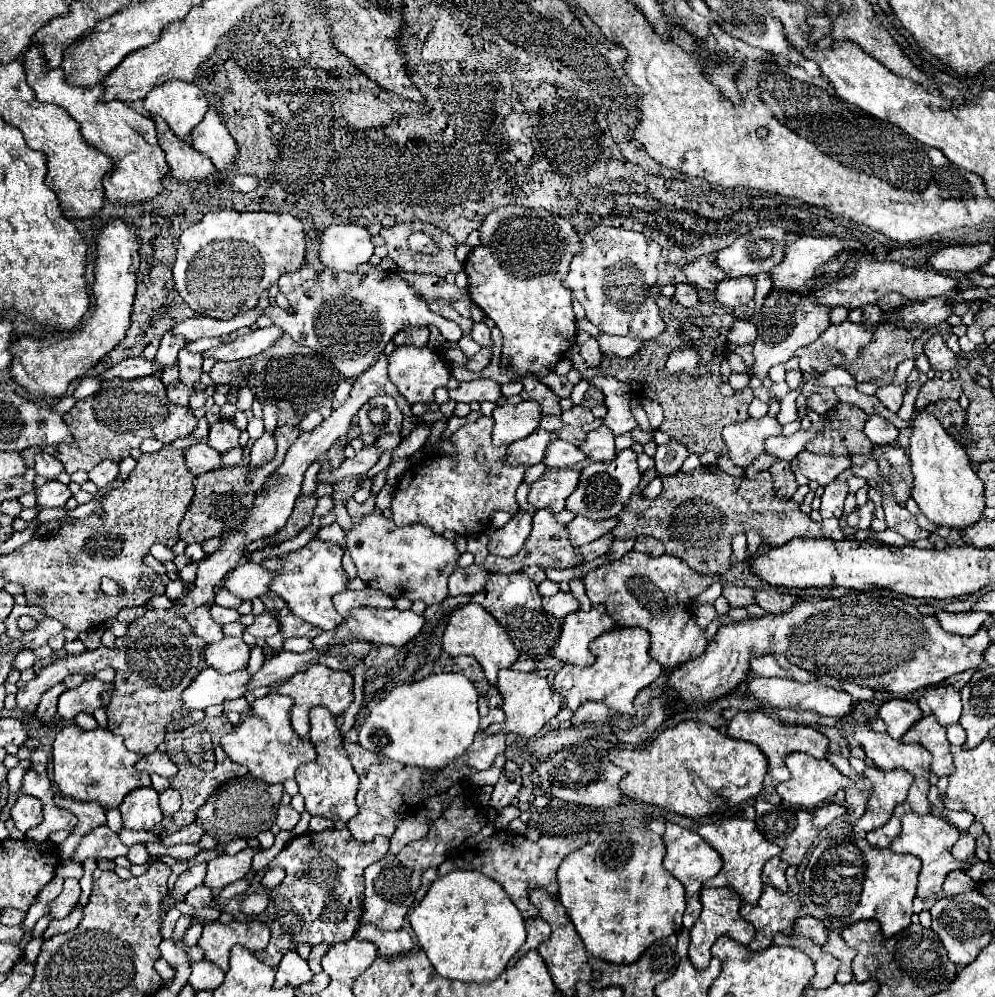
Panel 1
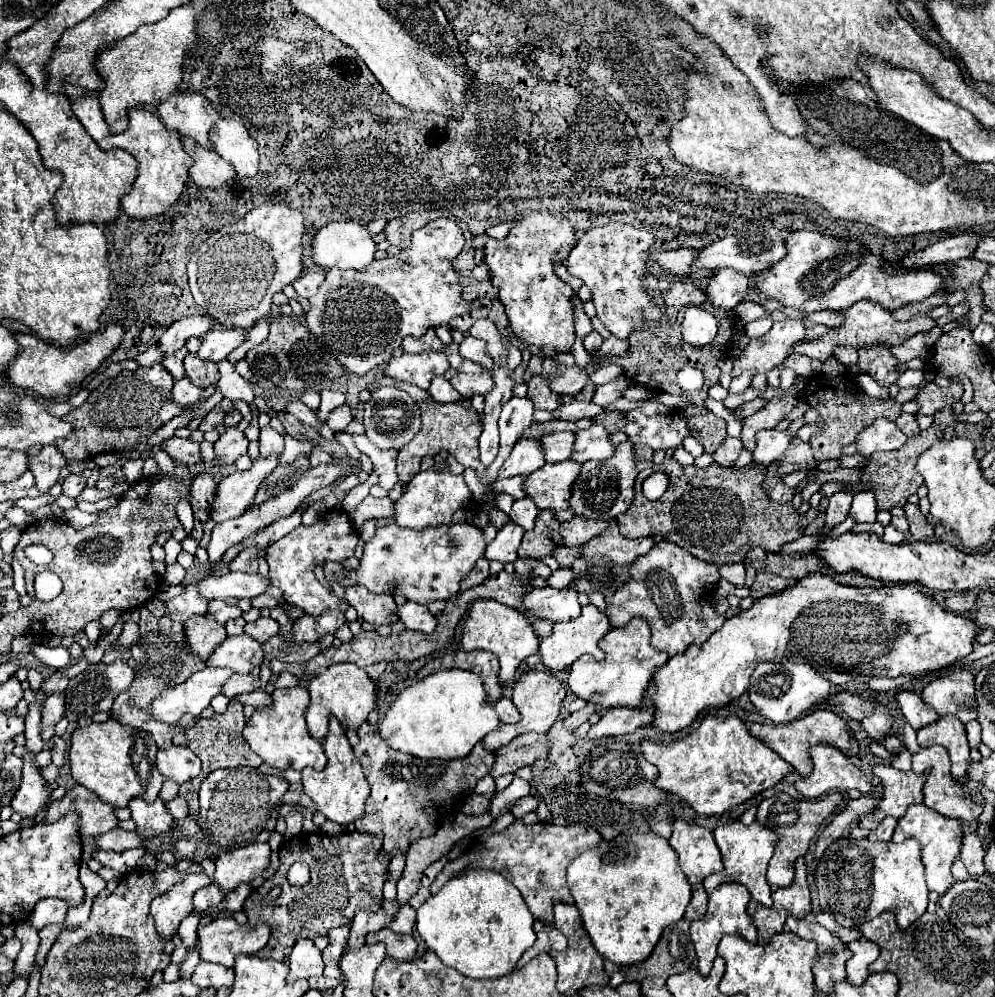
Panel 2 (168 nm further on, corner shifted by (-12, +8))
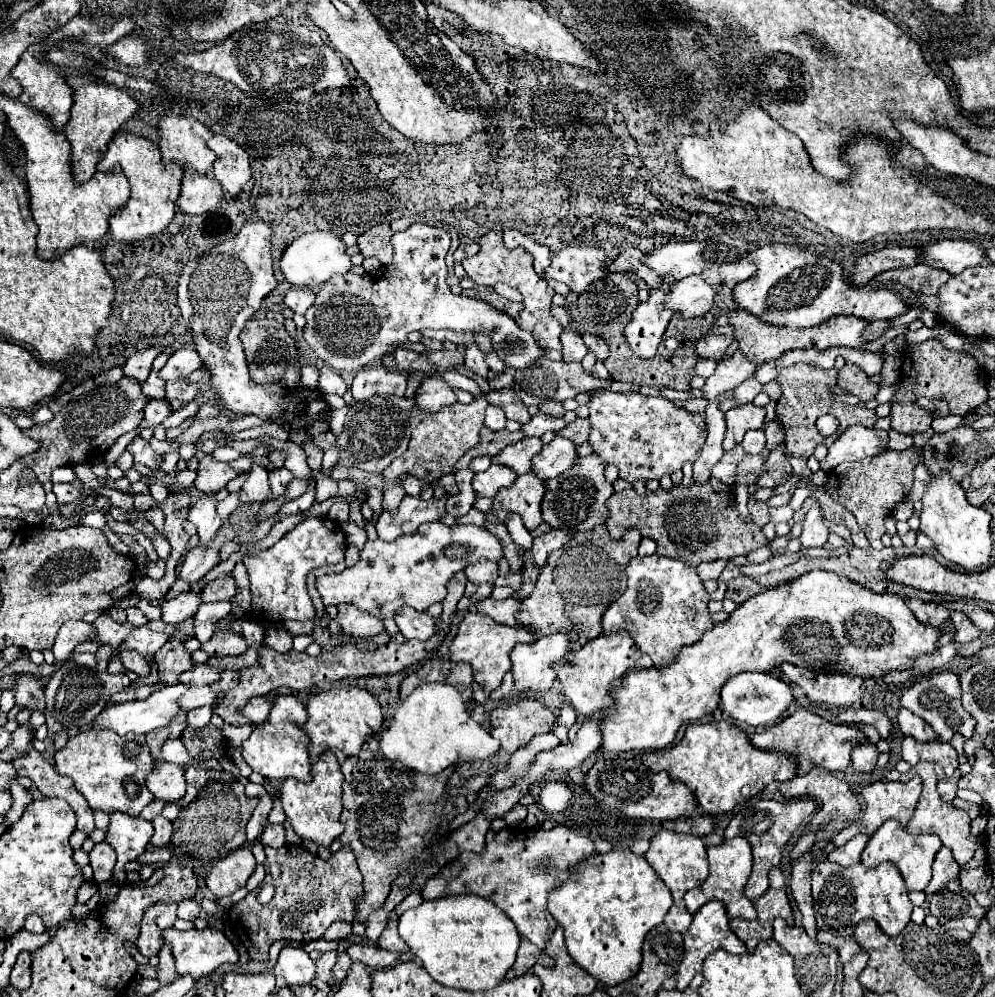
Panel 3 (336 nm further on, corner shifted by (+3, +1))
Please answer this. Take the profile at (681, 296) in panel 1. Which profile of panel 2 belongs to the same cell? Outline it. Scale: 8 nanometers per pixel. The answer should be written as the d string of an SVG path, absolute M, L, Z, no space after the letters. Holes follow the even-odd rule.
M688 278L670 282L670 288L662 296L664 296L666 312L670 312L670 314L676 314L682 306L690 306L690 304L698 306L706 300L704 292L700 288L696 288L694 282Z

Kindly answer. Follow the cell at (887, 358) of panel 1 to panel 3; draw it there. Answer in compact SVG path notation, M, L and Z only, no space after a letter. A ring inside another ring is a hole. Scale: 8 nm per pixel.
M847 363L841 371L839 371L839 381L837 381L839 387L847 389L851 395L859 397L861 401L871 401L875 399L877 391L879 391L879 385L875 385L867 373L863 373L857 365L851 365Z

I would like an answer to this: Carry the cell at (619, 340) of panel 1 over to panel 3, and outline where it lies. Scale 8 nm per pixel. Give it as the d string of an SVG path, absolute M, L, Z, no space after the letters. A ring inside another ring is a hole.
M537 359L535 363L529 363L525 365L523 369L517 371L515 375L515 391L519 393L521 401L525 405L541 405L549 399L555 399L555 401L565 401L569 397L575 397L583 391L597 391L597 389L608 389L613 380L611 378L606 381L601 379L595 379L593 375L585 373L583 365L579 361L573 361L573 363L565 363L565 361L549 361L549 359Z

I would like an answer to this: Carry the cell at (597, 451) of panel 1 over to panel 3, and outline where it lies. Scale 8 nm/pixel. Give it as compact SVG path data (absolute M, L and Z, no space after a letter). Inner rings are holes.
M557 435L549 445L545 445L545 451L533 459L533 471L547 481L569 471L577 459L577 445L571 439Z

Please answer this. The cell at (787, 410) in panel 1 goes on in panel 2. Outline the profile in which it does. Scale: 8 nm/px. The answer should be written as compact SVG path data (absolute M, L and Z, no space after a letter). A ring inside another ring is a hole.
M862 300L862 302L856 302L854 306L846 308L840 312L844 316L842 324L838 328L830 328L826 334L814 338L814 340L800 340L800 344L796 344L796 348L792 348L794 354L806 354L810 358L816 358L816 360L826 360L832 356L834 348L836 346L854 346L854 348L862 348L862 346L872 346L872 344L884 344L884 346L900 346L904 344L910 336L918 334L918 332L926 332L926 330L932 330L934 328L934 320L920 314L916 318L912 318L910 322L898 322L892 312L884 310L880 304L876 302L868 302L868 300Z

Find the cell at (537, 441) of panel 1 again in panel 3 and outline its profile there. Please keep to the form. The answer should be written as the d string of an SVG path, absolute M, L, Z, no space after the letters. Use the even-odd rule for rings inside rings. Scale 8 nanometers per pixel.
M493 463L487 471L473 475L473 489L479 497L495 497L499 489L509 487L517 479L517 473L501 463Z

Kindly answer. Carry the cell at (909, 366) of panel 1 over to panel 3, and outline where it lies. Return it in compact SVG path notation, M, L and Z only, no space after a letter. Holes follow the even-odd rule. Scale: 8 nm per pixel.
M893 383L893 385L887 385L887 387L881 387L875 399L877 399L879 403L889 403L889 401L895 397L897 389L899 389L899 383Z

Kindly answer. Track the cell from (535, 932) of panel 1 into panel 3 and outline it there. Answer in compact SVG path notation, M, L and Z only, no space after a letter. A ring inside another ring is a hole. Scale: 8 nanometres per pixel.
M521 937L521 947L519 947L519 953L517 953L517 961L507 971L507 979L513 979L513 977L519 977L519 975L527 973L537 963L541 963L543 967L549 967L549 965L553 965L553 959L549 959L549 955L545 955L543 949L535 947L525 937Z

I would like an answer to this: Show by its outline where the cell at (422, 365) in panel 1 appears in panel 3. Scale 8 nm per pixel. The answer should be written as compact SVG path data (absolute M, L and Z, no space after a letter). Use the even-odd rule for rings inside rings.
M365 367L361 369L351 385L353 399L369 399L373 395L405 395L407 371L403 369L383 369L383 367Z

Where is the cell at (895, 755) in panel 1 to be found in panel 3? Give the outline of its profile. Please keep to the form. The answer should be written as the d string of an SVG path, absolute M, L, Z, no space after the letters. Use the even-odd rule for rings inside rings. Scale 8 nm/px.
M919 761L919 763L913 765L907 773L901 775L901 781L909 781L909 779L915 777L915 775L921 777L921 781L923 781L923 793L921 793L921 797L919 797L919 803L917 803L917 809L915 809L913 817L911 817L909 823L907 823L907 829L909 829L911 833L935 833L935 835L939 835L941 841L943 841L943 845L953 851L955 861L963 867L963 865L973 857L975 849L979 847L979 839L973 837L973 835L971 835L971 829L969 829L969 825L971 825L969 815L967 815L963 809L959 809L959 807L955 807L955 805L951 805L951 803L941 801L941 797L939 797L939 793L937 793L937 775L935 775L935 771L933 771L933 763L929 763L929 761Z

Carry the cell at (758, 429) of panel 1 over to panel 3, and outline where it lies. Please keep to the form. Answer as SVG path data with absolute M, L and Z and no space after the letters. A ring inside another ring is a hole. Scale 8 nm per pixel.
M747 403L743 407L727 411L725 421L727 421L727 435L723 441L723 449L729 451L743 441L743 435L749 429L761 429L765 425L765 407L755 407L753 403Z

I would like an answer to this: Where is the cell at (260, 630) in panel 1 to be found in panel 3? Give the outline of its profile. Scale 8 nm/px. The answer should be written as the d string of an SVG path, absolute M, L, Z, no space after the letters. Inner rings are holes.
M215 631L213 637L201 645L209 657L227 657L227 655L243 655L247 651L247 641L241 633L233 631Z

